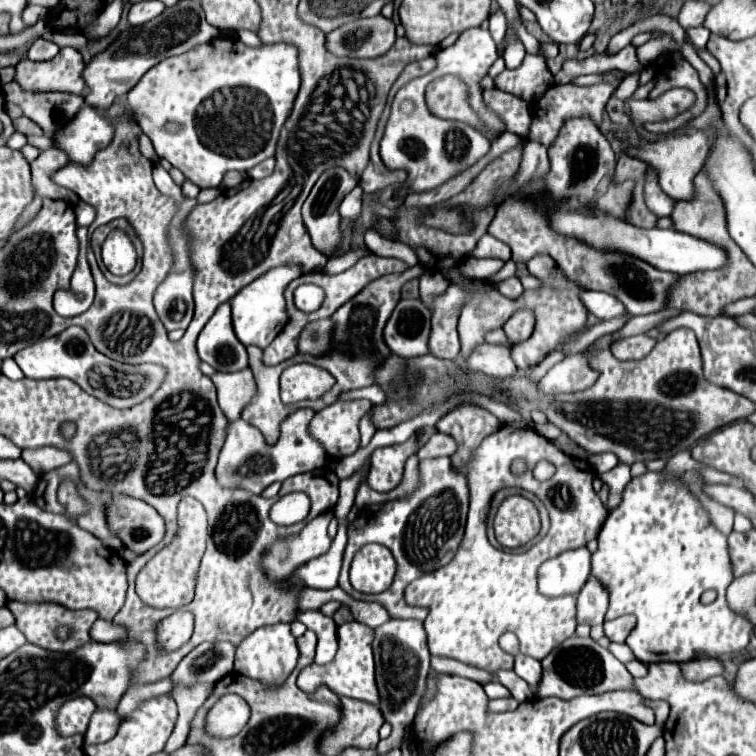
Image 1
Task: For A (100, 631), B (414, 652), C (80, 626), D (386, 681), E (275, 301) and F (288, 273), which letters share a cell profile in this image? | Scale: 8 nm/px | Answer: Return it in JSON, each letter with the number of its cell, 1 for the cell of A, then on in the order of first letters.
{"A":1,"B":2,"C":3,"D":2,"E":4,"F":4}

